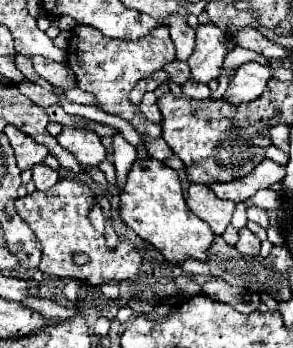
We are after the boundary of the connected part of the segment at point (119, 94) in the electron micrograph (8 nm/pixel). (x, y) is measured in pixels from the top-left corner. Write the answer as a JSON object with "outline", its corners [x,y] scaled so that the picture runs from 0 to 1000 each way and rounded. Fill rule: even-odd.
{"outline":[[[276,69],[263,75],[263,86],[242,92],[242,121],[229,138],[229,184],[263,213],[270,253],[311,264],[365,328],[392,328],[447,351],[447,362],[481,391],[549,391],[549,362],[495,345],[481,316],[440,293],[440,264],[474,230],[502,224],[529,201],[549,201],[590,167],[597,167],[590,115],[577,103],[577,86],[556,75],[529,80],[522,98],[468,121],[427,121],[427,115],[358,109],[345,103],[338,86]]]}

